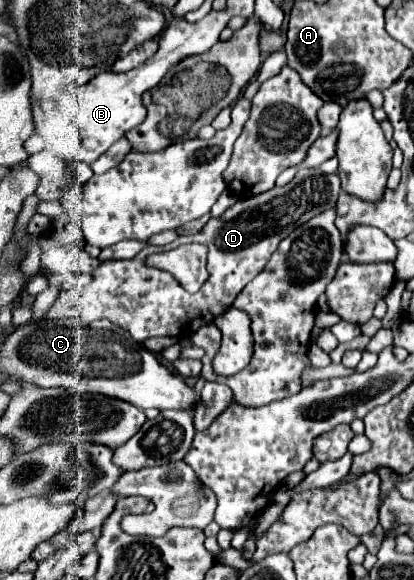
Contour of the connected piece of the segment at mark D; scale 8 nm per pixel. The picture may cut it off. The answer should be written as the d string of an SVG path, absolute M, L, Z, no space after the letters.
M300 168L290 184L264 194L238 200L220 218L212 218L198 234L182 236L176 242L200 242L208 246L208 280L196 294L188 294L180 288L172 274L149 267L144 258L150 254L166 252L166 246L146 246L140 254L130 260L106 260L92 272L92 282L82 286L78 294L70 296L70 290L62 290L46 312L46 318L80 318L84 322L108 318L110 322L126 328L136 342L144 342L154 336L182 338L196 332L198 328L212 324L214 318L222 316L234 302L236 294L260 274L278 248L280 240L286 238L294 228L302 226L316 214L336 206L340 194L338 174L324 174L320 168Z

